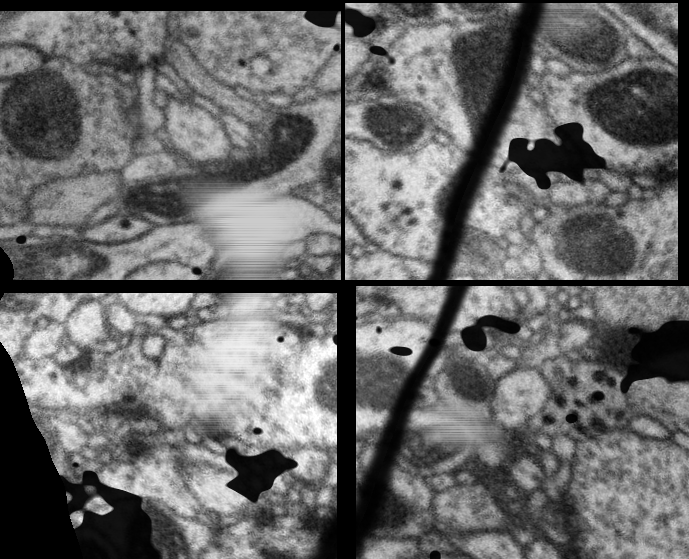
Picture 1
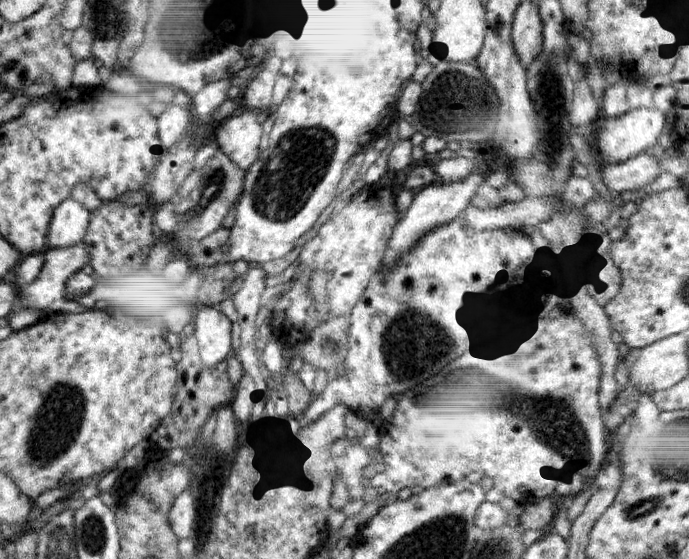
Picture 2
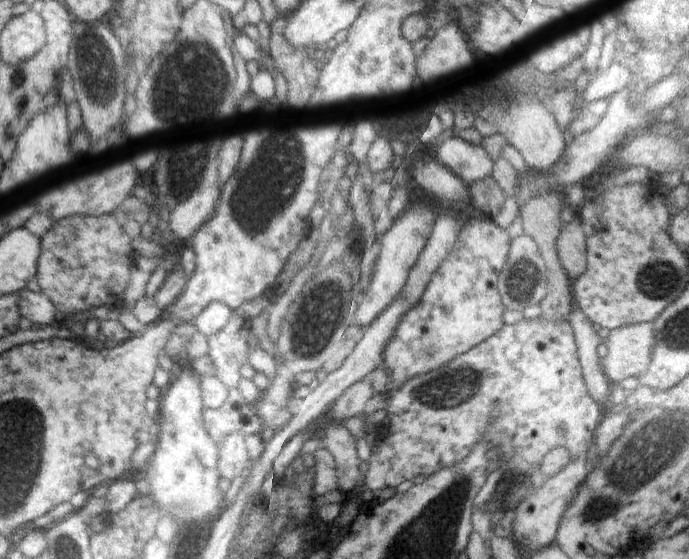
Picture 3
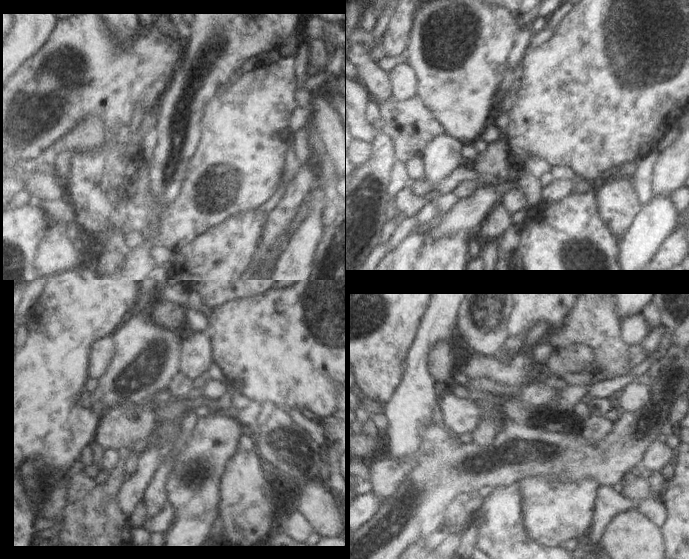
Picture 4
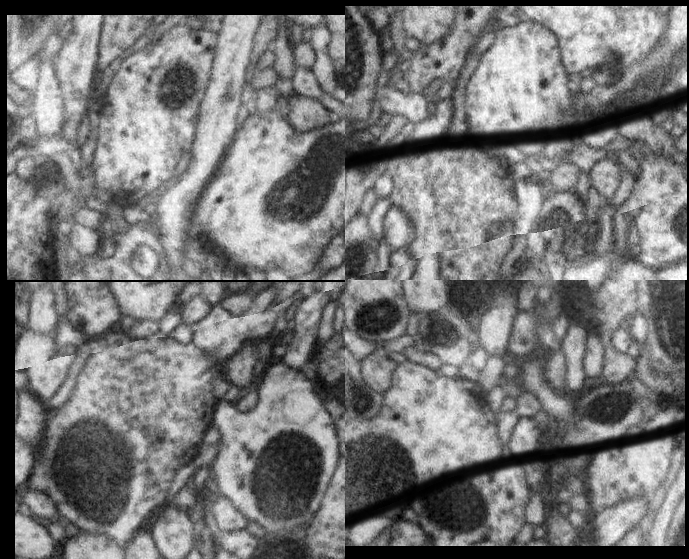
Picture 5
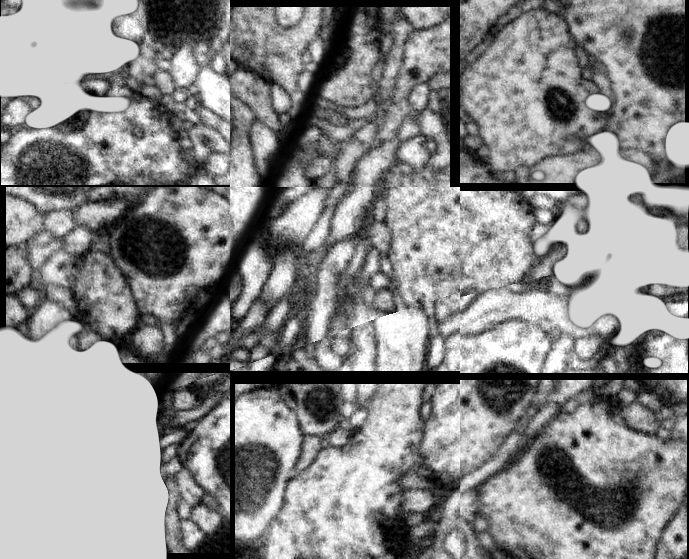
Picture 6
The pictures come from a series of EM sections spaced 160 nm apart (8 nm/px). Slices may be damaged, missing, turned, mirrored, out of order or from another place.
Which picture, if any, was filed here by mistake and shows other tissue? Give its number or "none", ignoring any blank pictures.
none

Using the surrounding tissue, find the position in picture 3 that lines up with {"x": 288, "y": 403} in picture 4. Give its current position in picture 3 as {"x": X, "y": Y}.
{"x": 80, "y": 141}

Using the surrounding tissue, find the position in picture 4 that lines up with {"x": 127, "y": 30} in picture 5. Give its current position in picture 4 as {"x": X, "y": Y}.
{"x": 268, "y": 236}

